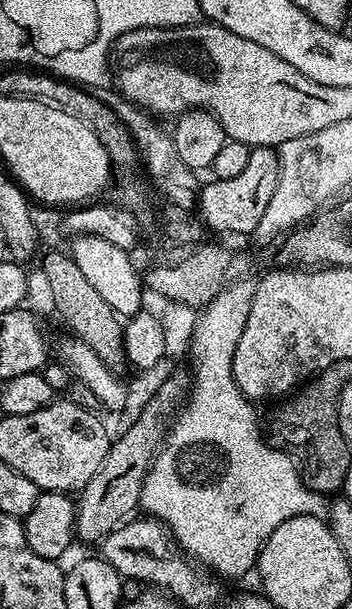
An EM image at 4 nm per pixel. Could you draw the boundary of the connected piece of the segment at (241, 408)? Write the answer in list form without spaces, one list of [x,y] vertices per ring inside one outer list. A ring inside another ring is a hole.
[[[217,298],[212,303],[203,307],[197,315],[196,328],[193,331],[190,357],[192,356],[192,376],[190,372],[190,391],[186,396],[186,403],[176,413],[171,421],[167,436],[164,437],[164,443],[160,445],[155,460],[152,461],[152,468],[146,474],[144,485],[142,486],[142,498],[140,499],[140,508],[143,509],[151,519],[159,520],[165,524],[168,531],[172,534],[172,539],[176,541],[183,555],[199,562],[203,567],[211,570],[217,577],[224,576],[244,576],[248,571],[257,567],[260,551],[264,549],[264,543],[290,518],[299,516],[319,516],[327,517],[328,506],[330,503],[327,495],[312,492],[304,485],[304,477],[296,469],[296,464],[288,457],[285,452],[280,452],[276,448],[269,446],[267,439],[262,438],[261,421],[256,421],[256,412],[253,401],[238,390],[238,382],[234,382],[232,377],[232,367],[234,366],[234,346],[238,346],[238,338],[242,338],[242,332],[246,330],[246,320],[250,314],[250,303],[227,304],[224,298]]]

